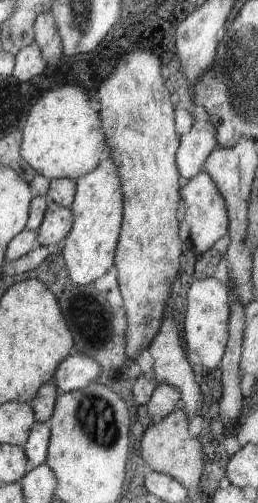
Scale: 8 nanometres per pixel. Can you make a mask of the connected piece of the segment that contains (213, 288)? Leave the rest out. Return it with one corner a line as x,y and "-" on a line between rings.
217,279
193,281
187,289
185,305
187,305
187,313
183,317
183,323
185,323
185,337
187,337
187,359
191,359
191,365
215,369
215,365
219,363
221,355
225,355
227,349
229,319
231,319
229,289
225,283
219,283

